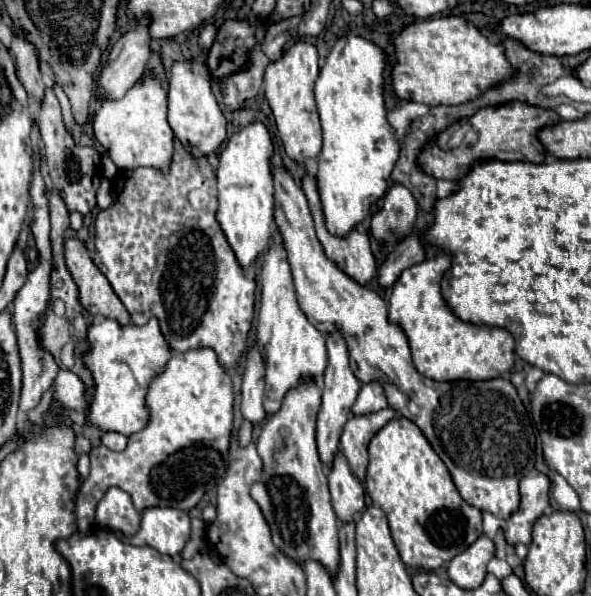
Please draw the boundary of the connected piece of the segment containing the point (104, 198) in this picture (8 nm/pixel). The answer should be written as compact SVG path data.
M104 178L102 180L102 184L100 184L100 188L98 188L98 192L96 192L96 200L98 200L98 208L108 208L110 204L112 204L112 196L110 196L110 182L108 182L108 178Z

